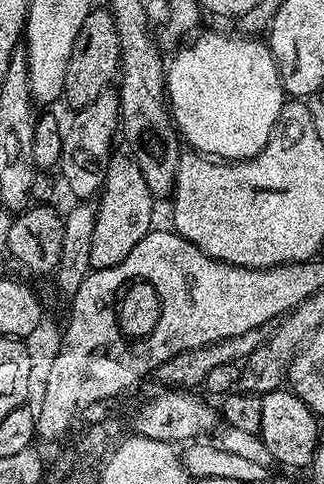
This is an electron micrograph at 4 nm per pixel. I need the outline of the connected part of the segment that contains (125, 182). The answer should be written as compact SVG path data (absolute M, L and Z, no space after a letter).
M115 154L106 164L105 182L96 199L91 268L111 267L124 261L124 257L128 257L128 253L132 253L132 249L136 249L136 245L140 245L142 238L152 229L153 223L150 222L154 219L154 206L156 200L148 189L148 181L144 181L144 173L140 173L129 154Z

